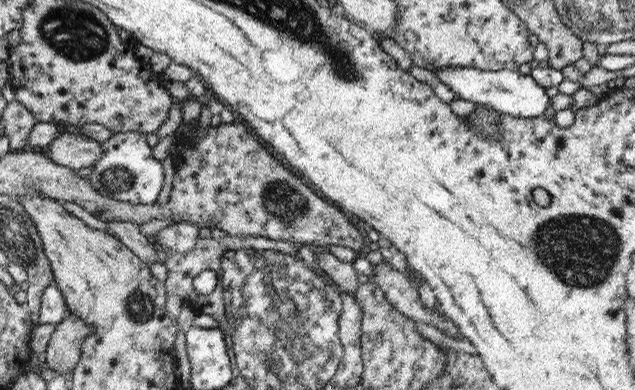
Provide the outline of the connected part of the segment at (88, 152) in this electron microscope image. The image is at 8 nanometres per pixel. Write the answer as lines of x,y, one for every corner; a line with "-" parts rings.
65,131
46,146
46,156
52,163
72,170
90,167
102,153
102,148
95,139

